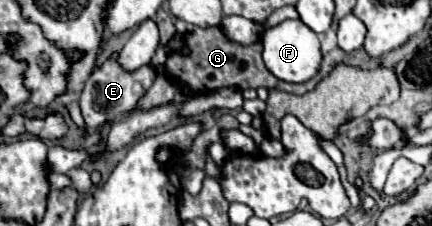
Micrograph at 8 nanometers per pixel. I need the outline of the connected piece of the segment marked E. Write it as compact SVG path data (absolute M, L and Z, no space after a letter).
M113 56L111 60L107 60L99 70L91 72L91 76L85 82L85 88L81 92L81 114L87 126L97 128L103 122L113 122L117 118L123 118L127 114L133 114L137 100L149 90L149 86L155 80L155 70L151 66L143 66L135 72L125 72L119 64L117 64L117 56Z

